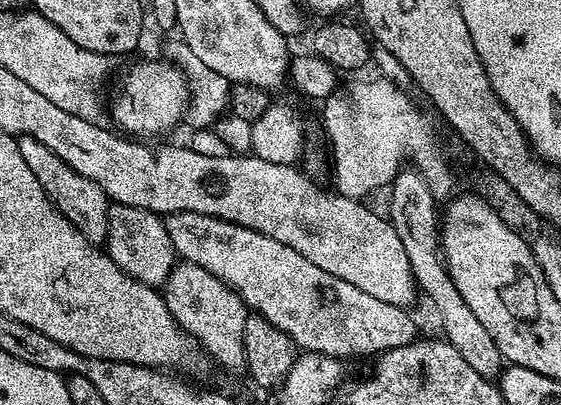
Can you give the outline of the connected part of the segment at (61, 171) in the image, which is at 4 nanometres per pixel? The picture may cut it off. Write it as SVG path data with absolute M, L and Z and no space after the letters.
M19 137L17 142L20 147L20 155L24 155L24 163L28 163L32 175L36 175L36 180L40 182L40 187L44 187L51 203L62 212L64 219L73 223L76 231L80 231L80 235L84 235L84 239L88 239L93 245L101 246L105 242L106 236L110 234L108 215L112 202L106 193L100 187L96 187L96 183L92 183L92 179L72 171L72 167L68 167L68 163L64 163L64 159L60 159L60 155L48 151L48 147L44 147L44 143L31 137Z

